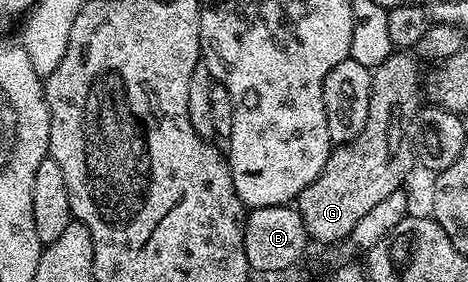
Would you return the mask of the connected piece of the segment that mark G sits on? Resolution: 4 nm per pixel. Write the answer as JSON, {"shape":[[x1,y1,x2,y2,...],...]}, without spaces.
{"shape":[[396,50,386,58,386,62,375,68,370,90,370,114,366,118,362,134,358,134,358,138,354,138,349,144,333,147,332,153,326,158,322,174,318,174,318,178,314,178,314,182,310,182,310,186,306,186,306,190,302,190,302,194,296,197,294,207,301,214,305,230,320,246,331,246,349,239,354,226,378,202,405,187,404,179,411,174,412,168,414,169,410,135,412,119,422,107,422,72,420,76,419,67,421,68,421,65,416,56,404,50]]}

